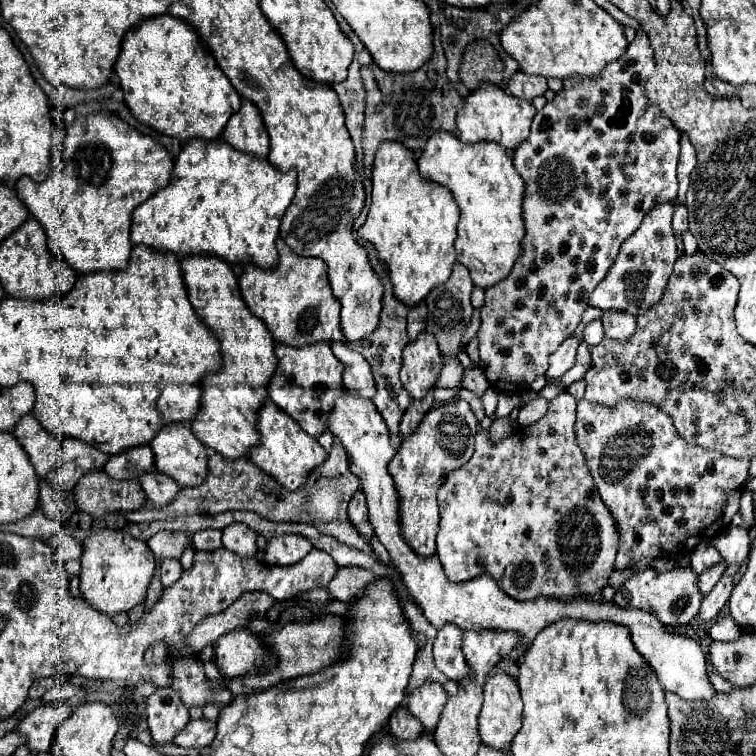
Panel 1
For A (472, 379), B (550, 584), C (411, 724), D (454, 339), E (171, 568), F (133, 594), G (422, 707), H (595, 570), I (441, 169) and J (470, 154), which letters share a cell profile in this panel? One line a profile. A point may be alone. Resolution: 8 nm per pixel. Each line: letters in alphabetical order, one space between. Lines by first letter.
A
B H
C
D
E
F
G
I J

